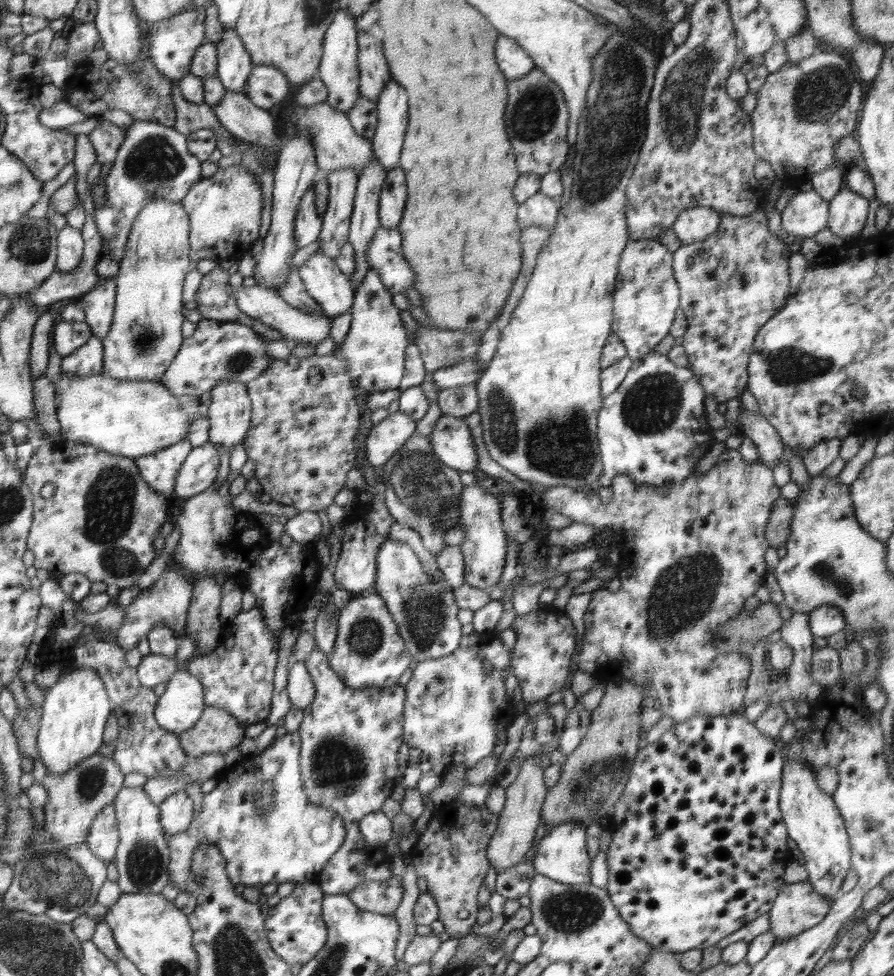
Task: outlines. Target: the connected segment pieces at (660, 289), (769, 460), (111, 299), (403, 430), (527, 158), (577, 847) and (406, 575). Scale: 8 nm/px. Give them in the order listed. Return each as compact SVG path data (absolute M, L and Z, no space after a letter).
M656 239L630 240L620 256L615 279L611 332L620 337L628 358L634 362L666 338L678 311L680 298L673 272L673 253Z
M743 408L738 424L742 424L741 428L743 428L740 433L756 445L758 462L771 469L778 465L778 459L786 445L768 419L764 415L757 415Z
M116 277L100 278L99 284L86 292L79 303L85 313L85 322L94 336L106 338L112 326L116 296Z
M403 412L389 413L378 425L373 425L365 442L365 455L373 467L383 467L414 434L417 422Z
M538 67L526 76L508 82L506 132L516 152L520 174L534 173L543 177L568 162L572 150L572 143L567 140L568 119L569 112L560 87Z
M574 821L553 826L536 846L536 854L532 862L535 872L564 884L591 883L589 866L592 859L588 857L586 844L588 836L585 829L584 825Z
M385 540L376 562L377 575L372 590L385 600L411 657L419 663L452 654L463 637L460 621L456 617L460 607L456 606L453 588L445 589L434 583L422 569L418 556L404 542Z

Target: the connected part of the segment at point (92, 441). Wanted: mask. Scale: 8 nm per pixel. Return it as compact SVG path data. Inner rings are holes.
M62 373L55 385L59 425L65 440L99 446L100 450L112 454L138 458L175 445L188 434L189 418L179 406L179 397L160 382L116 379L104 373L88 377L70 377Z

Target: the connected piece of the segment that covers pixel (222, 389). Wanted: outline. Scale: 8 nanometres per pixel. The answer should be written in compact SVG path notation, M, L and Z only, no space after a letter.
M220 381L212 389L211 397L207 410L210 422L208 442L230 451L237 444L243 444L251 428L254 410L250 392L243 383Z

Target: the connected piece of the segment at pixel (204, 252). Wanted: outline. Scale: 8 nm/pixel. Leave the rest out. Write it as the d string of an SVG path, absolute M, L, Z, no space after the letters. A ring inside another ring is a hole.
M233 165L227 168L213 168L208 176L196 185L192 185L190 192L183 198L184 210L191 215L191 262L201 260L228 260L233 258L238 262L248 255L253 248L254 241L261 240L260 216L262 216L262 189L255 175L246 171L242 165Z

